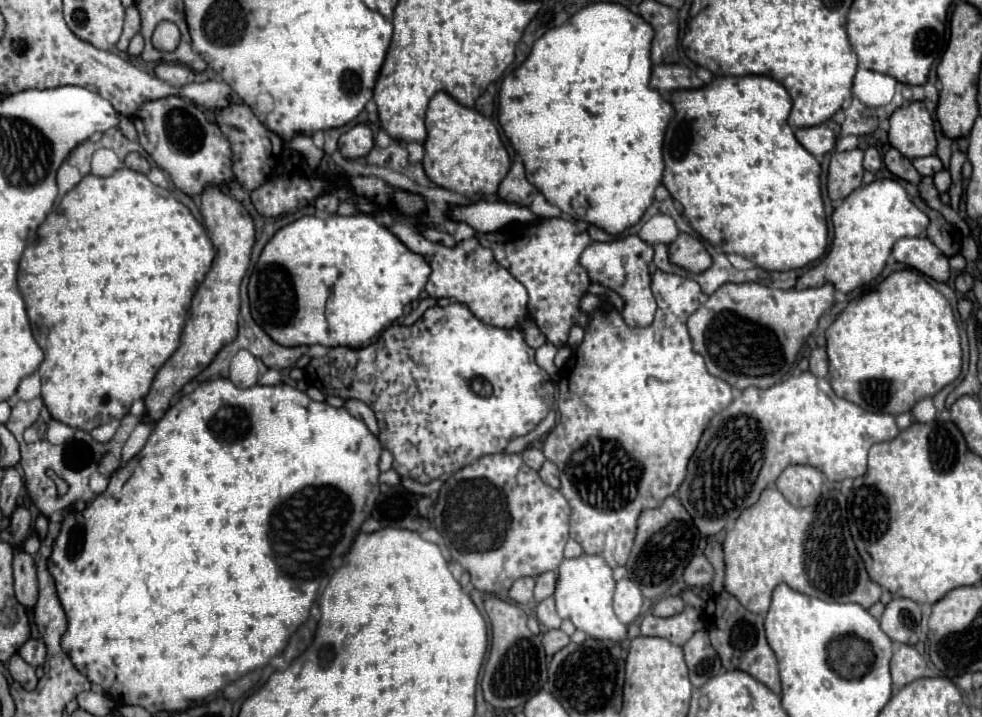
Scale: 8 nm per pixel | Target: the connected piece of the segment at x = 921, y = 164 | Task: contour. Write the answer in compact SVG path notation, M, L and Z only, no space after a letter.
M935 154L923 156L923 158L913 158L911 162L913 162L915 170L917 170L921 176L933 176L935 172L939 172L939 170L943 168L941 160L939 160Z

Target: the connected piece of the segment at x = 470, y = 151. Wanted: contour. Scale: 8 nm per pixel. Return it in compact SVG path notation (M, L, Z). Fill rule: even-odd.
M441 90L429 102L425 126L427 140L423 142L423 170L431 182L465 196L497 192L499 182L509 172L509 154L489 118L479 114L475 108L461 106L453 96Z

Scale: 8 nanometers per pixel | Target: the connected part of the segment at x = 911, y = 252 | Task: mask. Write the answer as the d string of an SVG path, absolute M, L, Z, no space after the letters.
M925 236L897 240L893 246L893 258L937 282L949 280L949 258Z

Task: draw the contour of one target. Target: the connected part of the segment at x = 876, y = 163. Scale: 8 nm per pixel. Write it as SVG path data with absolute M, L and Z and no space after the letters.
M867 148L865 150L865 160L863 160L863 168L869 172L877 172L881 168L881 156L875 148Z

